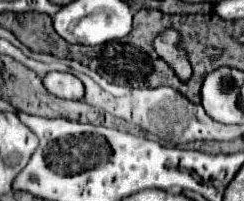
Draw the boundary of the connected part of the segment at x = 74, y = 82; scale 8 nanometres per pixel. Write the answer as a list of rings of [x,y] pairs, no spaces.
[[[47,73],[43,79],[49,93],[63,99],[83,99],[83,83],[71,73]]]

